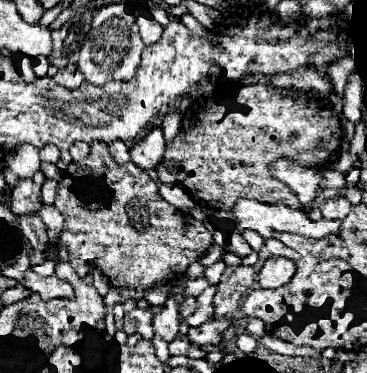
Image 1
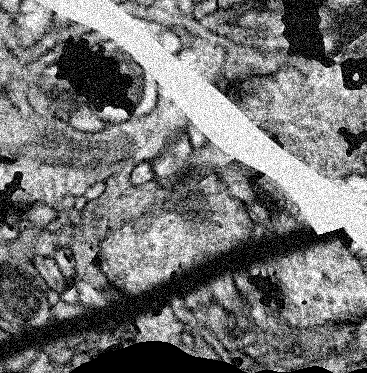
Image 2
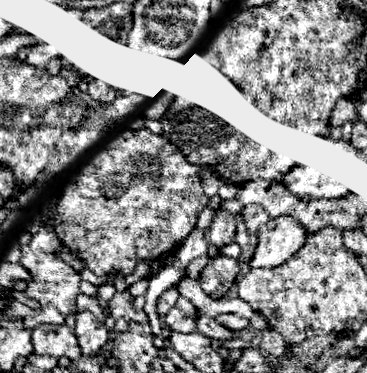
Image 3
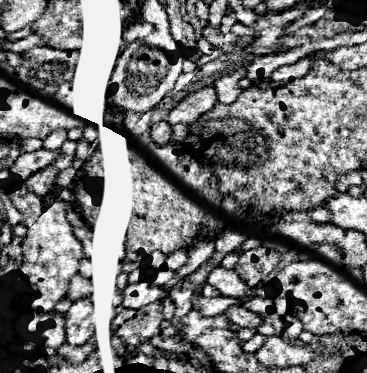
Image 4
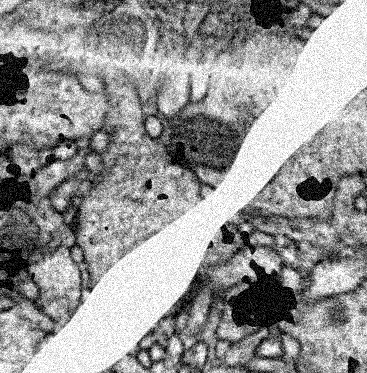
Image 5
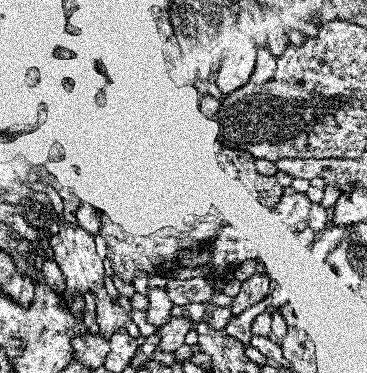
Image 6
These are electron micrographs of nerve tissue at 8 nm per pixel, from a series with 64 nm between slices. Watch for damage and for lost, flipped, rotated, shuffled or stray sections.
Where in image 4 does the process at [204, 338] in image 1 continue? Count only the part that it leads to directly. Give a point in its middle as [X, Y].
[247, 319]

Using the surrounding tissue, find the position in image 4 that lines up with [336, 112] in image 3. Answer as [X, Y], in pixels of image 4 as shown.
[351, 176]

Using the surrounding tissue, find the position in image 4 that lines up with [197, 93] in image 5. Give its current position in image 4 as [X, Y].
[225, 99]

